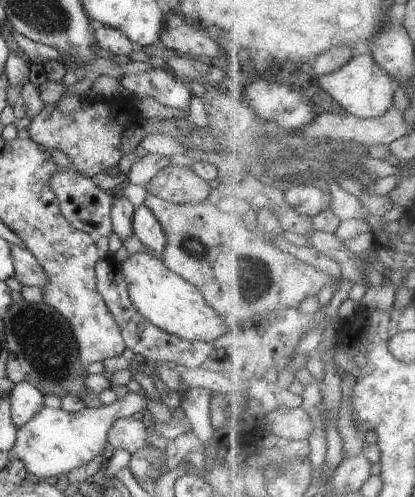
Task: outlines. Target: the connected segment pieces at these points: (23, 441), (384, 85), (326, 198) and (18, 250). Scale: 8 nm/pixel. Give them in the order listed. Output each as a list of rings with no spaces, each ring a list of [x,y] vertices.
[[[128,392],[110,406],[88,408],[76,413],[66,412],[63,409],[45,407],[33,420],[17,428],[17,438],[11,454],[20,458],[28,473],[40,480],[54,481],[60,474],[68,474],[96,456],[105,453],[106,438],[110,426],[122,417],[133,417],[146,410],[148,404],[144,394]]]
[[[356,54],[344,67],[337,71],[318,76],[319,85],[328,92],[348,112],[360,115],[364,118],[374,118],[386,115],[394,106],[394,94],[396,94],[396,80],[375,59],[372,54]]]
[[[293,183],[284,188],[285,201],[305,216],[315,217],[332,209],[332,193],[321,190],[319,184]]]
[[[22,245],[10,246],[12,260],[14,260],[14,276],[22,286],[36,286],[44,288],[48,284],[48,276],[44,268],[38,264],[38,260]]]

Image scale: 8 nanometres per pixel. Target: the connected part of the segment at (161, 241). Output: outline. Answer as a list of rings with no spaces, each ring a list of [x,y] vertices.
[[[141,205],[136,208],[136,214],[132,218],[132,229],[134,236],[146,246],[147,252],[160,256],[166,250],[168,244],[166,232],[146,206]]]

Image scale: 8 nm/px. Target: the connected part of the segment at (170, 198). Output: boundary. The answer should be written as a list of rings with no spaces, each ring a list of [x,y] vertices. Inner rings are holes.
[[[167,165],[146,184],[148,194],[169,204],[198,204],[208,199],[212,185],[201,180],[190,167]]]

